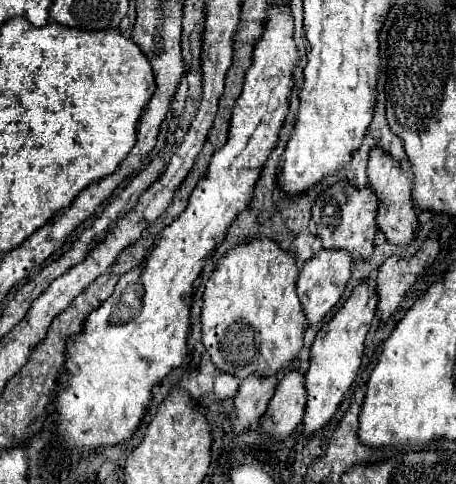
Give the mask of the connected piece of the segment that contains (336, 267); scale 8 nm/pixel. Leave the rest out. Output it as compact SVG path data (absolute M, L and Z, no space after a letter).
M321 249L309 261L303 263L299 279L297 279L297 295L303 303L305 317L311 325L319 323L341 299L341 293L351 277L351 263L353 263L351 253L343 249Z

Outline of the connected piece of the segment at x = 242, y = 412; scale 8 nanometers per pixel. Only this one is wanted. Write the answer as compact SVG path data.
M249 375L247 379L243 379L235 395L237 415L233 419L233 427L237 433L251 427L267 411L269 399L273 397L277 383L279 383L277 375L269 375L269 377Z

